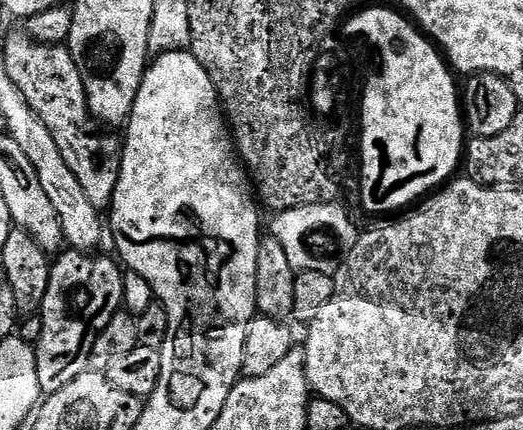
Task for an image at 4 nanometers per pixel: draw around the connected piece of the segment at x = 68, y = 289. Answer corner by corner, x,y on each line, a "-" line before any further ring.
69,248
58,253
49,267
47,296
43,296
39,311
41,335
35,338
42,395
59,392
63,384
71,384
75,376
89,369
91,348
99,332
103,332
103,328
107,328
109,321
122,309
121,301
125,298
122,267
116,261
113,263
109,258
97,256
93,252

